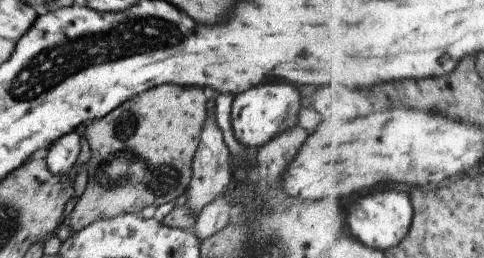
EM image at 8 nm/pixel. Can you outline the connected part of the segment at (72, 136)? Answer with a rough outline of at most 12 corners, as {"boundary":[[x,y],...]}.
{"boundary":[[68,133],[50,145],[47,167],[67,175],[80,153],[78,133]]}

